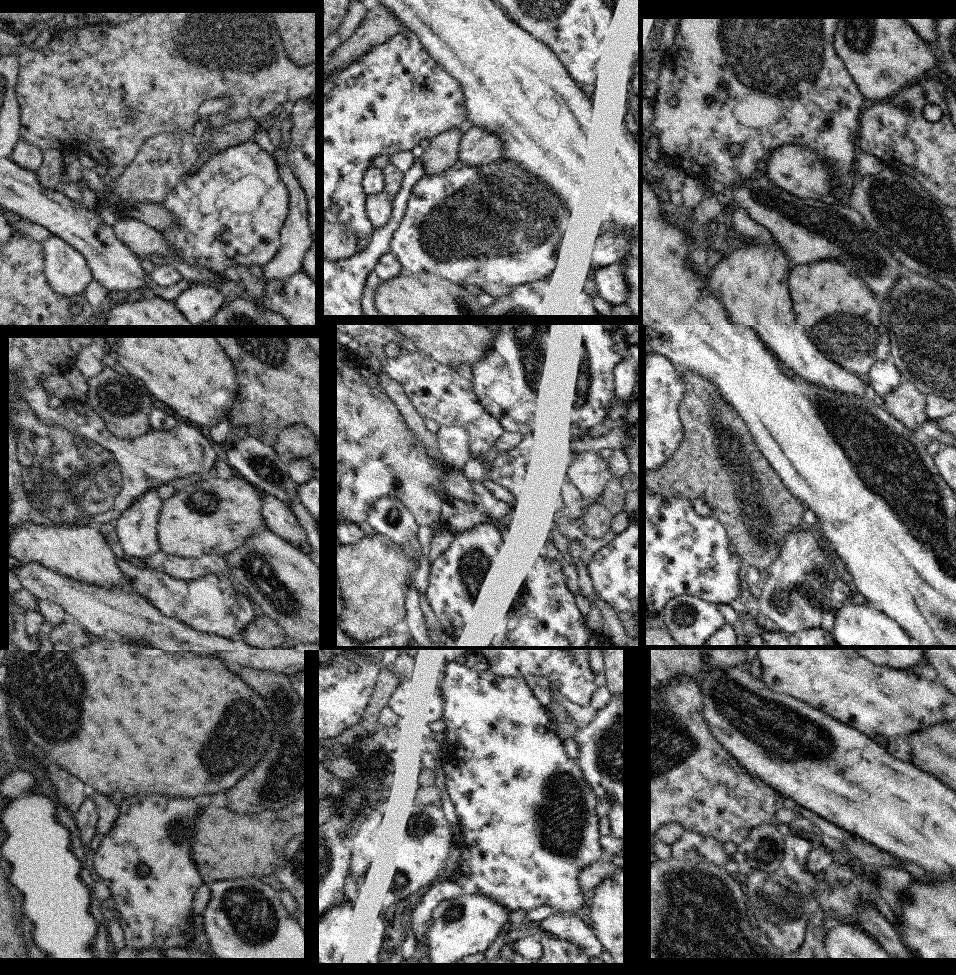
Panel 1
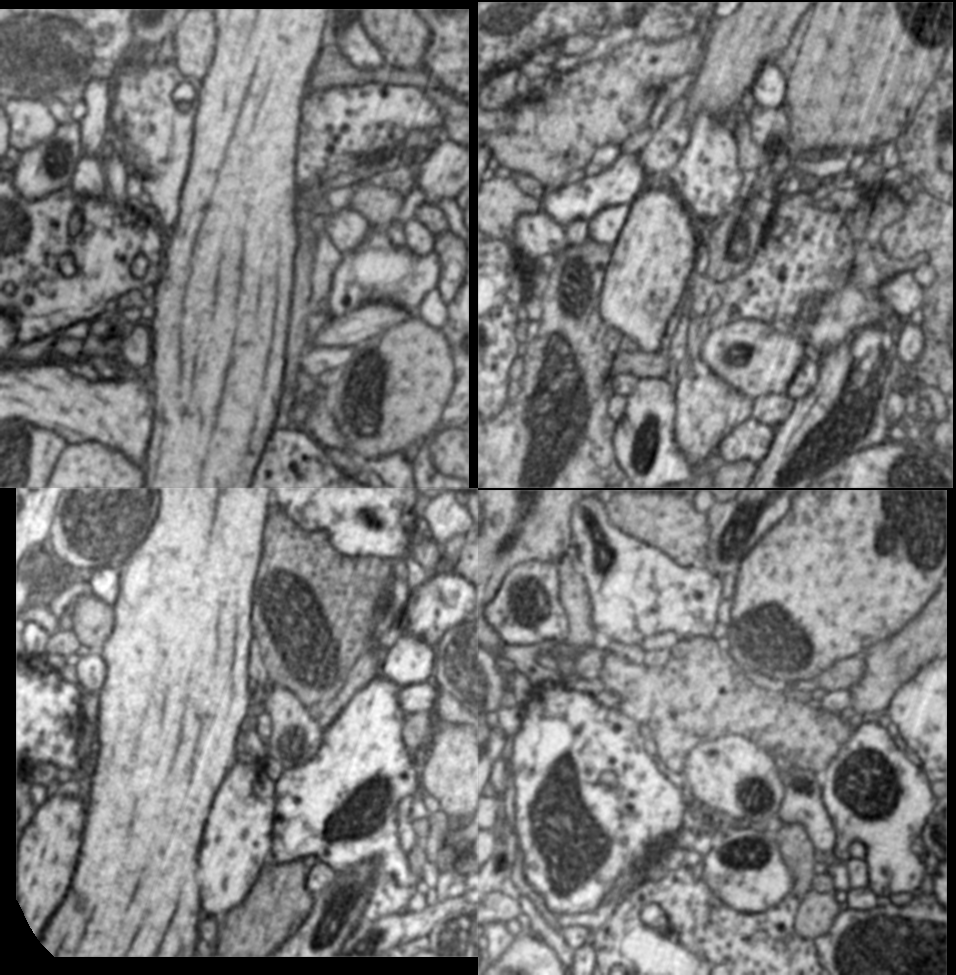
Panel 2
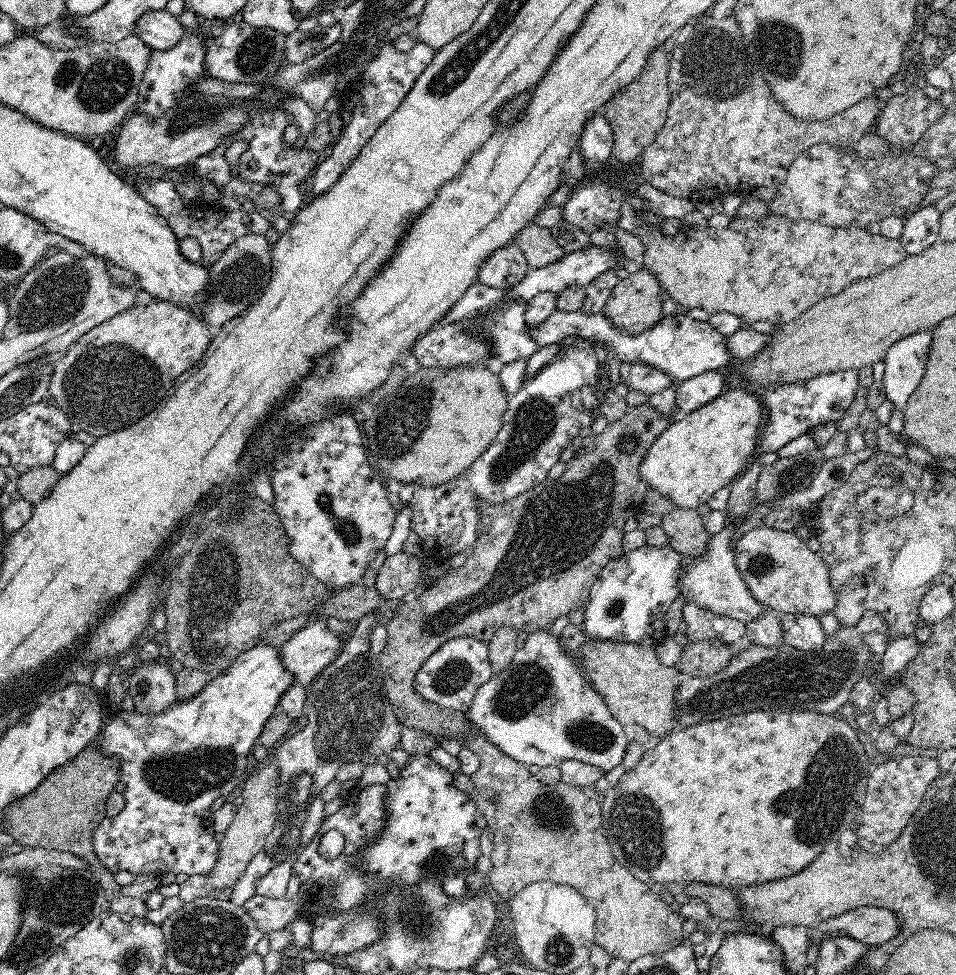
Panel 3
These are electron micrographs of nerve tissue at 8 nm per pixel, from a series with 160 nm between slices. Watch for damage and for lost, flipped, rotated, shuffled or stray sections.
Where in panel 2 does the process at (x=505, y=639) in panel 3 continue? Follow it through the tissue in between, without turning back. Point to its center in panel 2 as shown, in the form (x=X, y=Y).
(x=574, y=597)

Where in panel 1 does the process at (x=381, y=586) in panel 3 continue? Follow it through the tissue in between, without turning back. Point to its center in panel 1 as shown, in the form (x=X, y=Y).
(x=588, y=472)

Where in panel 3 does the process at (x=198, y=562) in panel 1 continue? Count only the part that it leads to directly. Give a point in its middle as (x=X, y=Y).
(x=764, y=629)

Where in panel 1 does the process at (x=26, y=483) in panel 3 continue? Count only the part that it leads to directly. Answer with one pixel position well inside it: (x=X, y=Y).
(x=905, y=403)

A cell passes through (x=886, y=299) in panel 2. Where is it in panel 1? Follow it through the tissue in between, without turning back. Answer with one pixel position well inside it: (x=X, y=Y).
(x=61, y=465)

